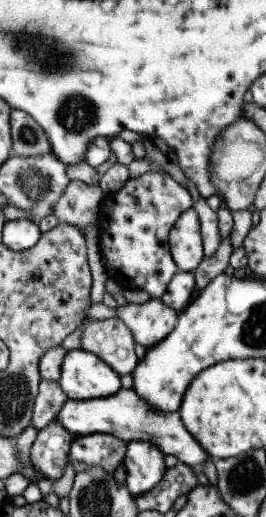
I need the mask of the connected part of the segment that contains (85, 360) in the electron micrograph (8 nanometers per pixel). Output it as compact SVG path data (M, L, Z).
M81 348L66 351L59 372L57 382L69 399L103 398L121 388L120 376L98 356Z

